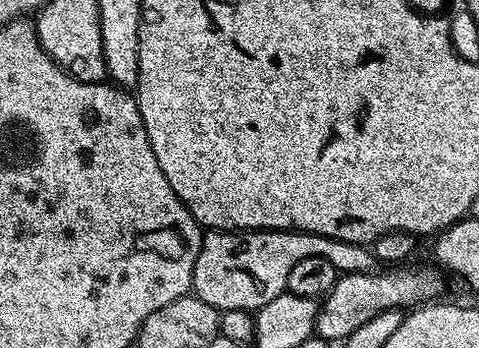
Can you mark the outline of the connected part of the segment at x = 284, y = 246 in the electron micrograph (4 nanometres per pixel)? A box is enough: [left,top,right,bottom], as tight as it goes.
[192,231,378,311]

